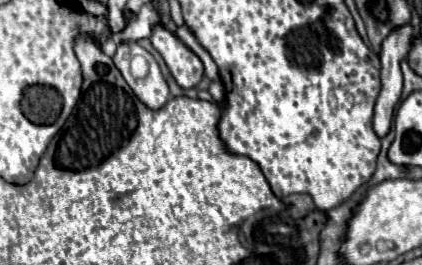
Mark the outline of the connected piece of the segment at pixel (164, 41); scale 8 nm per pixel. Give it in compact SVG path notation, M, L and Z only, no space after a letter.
M159 23L159 25L153 27L149 39L151 39L153 47L165 59L165 63L167 63L171 75L175 77L175 81L183 89L195 87L201 81L201 77L203 77L201 59L177 35L173 35L169 29L165 29Z

